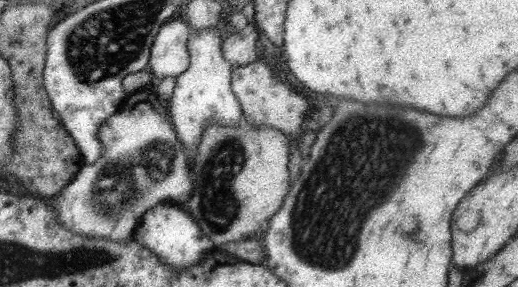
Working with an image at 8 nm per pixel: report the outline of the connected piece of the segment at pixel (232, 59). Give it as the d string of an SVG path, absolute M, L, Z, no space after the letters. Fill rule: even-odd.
M248 23L243 29L221 41L223 59L232 68L250 64L256 56L256 39L258 32L253 23Z

